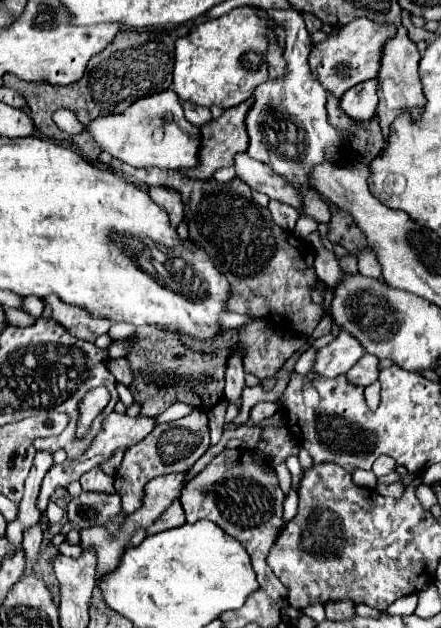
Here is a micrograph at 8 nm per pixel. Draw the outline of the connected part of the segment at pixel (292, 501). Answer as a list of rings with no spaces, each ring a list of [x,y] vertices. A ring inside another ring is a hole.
[[[290,490],[288,498],[284,500],[284,516],[282,516],[282,528],[280,530],[284,530],[286,524],[296,516],[296,506],[298,506],[298,494],[294,490]]]

